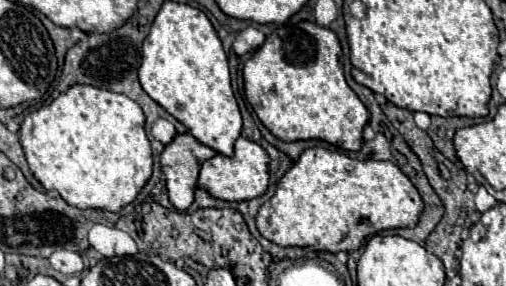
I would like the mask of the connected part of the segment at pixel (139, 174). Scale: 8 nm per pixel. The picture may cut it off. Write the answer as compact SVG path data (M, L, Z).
M75 84L67 92L59 94L51 104L33 110L19 128L19 140L29 162L29 170L43 184L45 190L55 190L67 204L85 208L101 208L119 212L131 204L141 192L143 184L151 176L151 144L145 134L145 116L141 106L125 94L111 90Z

